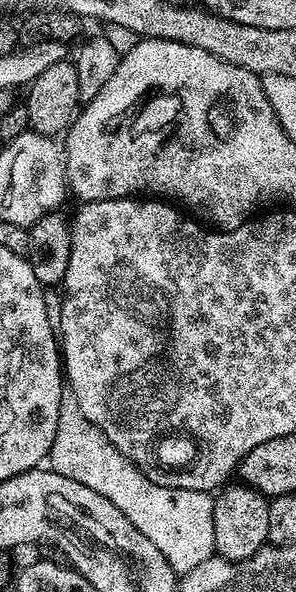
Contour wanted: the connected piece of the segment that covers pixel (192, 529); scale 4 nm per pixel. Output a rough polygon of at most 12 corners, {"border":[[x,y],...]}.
{"border":[[61,394],[47,458],[111,499],[178,575],[214,556],[214,498],[151,483]]}

